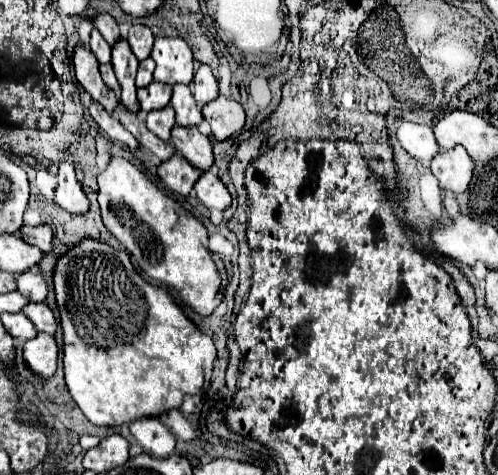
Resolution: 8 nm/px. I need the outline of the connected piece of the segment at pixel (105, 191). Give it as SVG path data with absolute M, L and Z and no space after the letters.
M113 156L97 176L97 184L103 224L127 248L131 260L149 278L177 290L195 312L209 316L224 299L228 275L209 250L207 228L125 158Z

